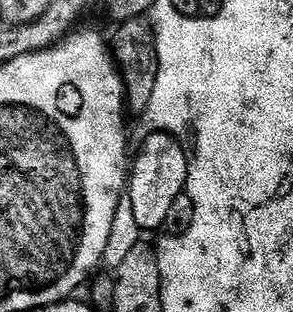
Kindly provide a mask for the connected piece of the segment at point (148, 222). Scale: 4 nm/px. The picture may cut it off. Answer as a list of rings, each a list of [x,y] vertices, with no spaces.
[[[156,129],[147,137],[141,151],[134,155],[130,178],[126,183],[126,196],[134,209],[135,220],[141,232],[159,232],[166,221],[170,205],[179,195],[185,194],[190,183],[190,155],[174,135]]]

